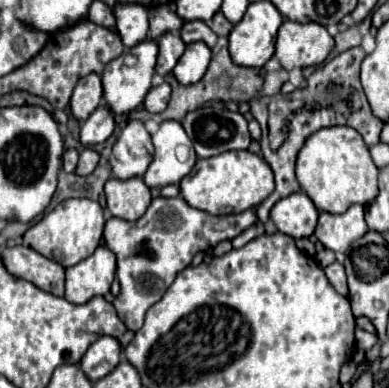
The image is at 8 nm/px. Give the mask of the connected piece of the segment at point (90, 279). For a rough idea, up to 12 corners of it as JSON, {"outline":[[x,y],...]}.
{"outline":[[100,245],[66,269],[66,299],[106,295],[116,255]]}

